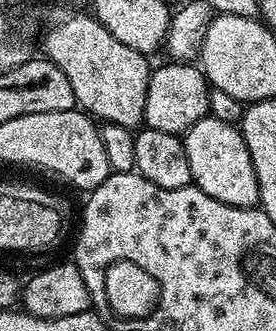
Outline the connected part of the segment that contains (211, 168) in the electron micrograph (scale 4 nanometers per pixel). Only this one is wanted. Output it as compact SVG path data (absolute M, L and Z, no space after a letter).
M212 116L202 118L187 129L183 147L189 156L189 168L199 189L230 206L259 206L257 172L238 125Z

